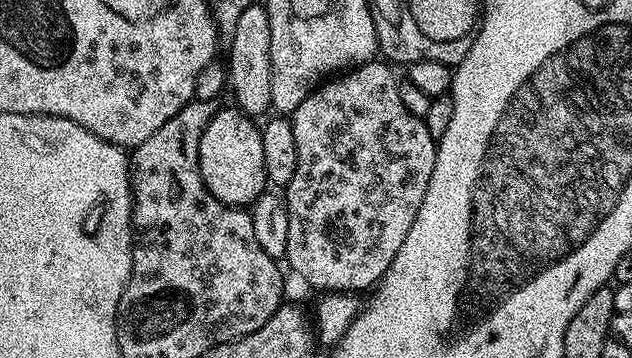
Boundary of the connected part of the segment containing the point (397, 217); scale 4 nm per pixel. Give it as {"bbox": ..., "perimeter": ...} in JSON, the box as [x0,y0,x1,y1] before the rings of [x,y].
{"bbox":[285,61,437,293],"perimeter":[[[372,61],[362,63],[359,67],[350,68],[338,77],[328,78],[319,84],[314,91],[297,105],[290,116],[293,125],[293,137],[297,137],[297,173],[293,173],[293,181],[285,188],[285,198],[289,209],[289,241],[285,263],[288,263],[311,287],[324,287],[327,293],[360,293],[366,287],[374,288],[393,265],[393,257],[397,257],[397,249],[409,237],[409,229],[413,229],[413,217],[417,217],[417,209],[421,209],[421,201],[425,197],[425,189],[429,185],[429,177],[433,173],[437,140],[431,136],[426,122],[418,119],[409,109],[405,109],[405,101],[401,101],[399,92],[400,80],[390,71],[386,62]]]}

